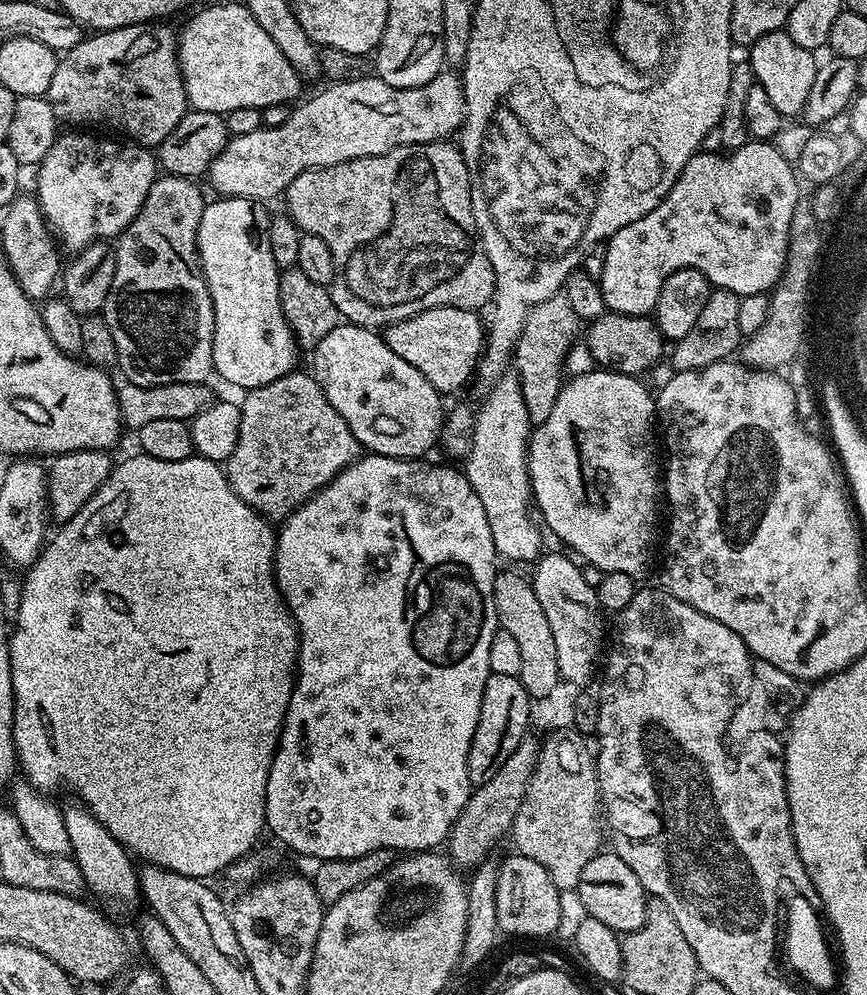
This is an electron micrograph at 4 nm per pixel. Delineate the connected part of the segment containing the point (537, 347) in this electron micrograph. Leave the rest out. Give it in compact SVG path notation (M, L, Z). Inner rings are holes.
M563 294L546 298L546 302L538 302L538 306L531 308L524 320L522 334L514 349L514 371L520 375L522 394L526 398L533 425L544 424L546 418L550 418L550 410L554 410L554 402L562 387L560 374L565 373L565 360L576 338L576 327L578 321L574 306L570 306L570 298Z

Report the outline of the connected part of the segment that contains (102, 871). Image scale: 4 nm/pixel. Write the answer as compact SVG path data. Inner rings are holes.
M75 803L63 809L66 834L70 834L70 846L72 847L70 855L82 870L85 885L89 889L92 887L93 894L101 900L99 903L109 913L128 912L135 906L136 900L138 904L141 899L137 865L132 865L134 860L128 849L113 838L110 830L106 830L106 826L98 822L98 818L94 818L91 810L83 803Z

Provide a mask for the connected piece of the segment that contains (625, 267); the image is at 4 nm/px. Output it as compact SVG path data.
M749 139L740 148L733 148L725 152L720 150L715 150L716 152L701 150L692 156L690 162L686 162L680 177L674 182L674 186L666 194L666 198L662 198L662 202L658 202L658 206L654 206L654 210L650 210L650 214L638 218L638 222L630 222L630 226L622 226L622 230L615 232L606 241L606 247L603 249L603 251L605 250L604 264L601 263L599 265L600 276L598 279L605 309L609 313L618 316L647 317L656 307L658 294L662 294L662 286L666 282L666 278L670 278L670 274L674 274L683 268L698 270L708 279L713 289L725 288L738 297L771 293L772 289L776 287L776 283L780 280L780 275L784 273L785 265L788 264L788 241L792 239L794 233L792 219L796 216L796 203L802 197L802 191L797 184L797 171L793 161L789 157L787 160L774 145L775 143L766 140Z

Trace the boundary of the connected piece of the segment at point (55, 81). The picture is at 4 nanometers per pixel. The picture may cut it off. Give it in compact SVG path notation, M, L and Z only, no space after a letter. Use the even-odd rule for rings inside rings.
M149 22L112 28L108 32L97 31L85 35L78 46L63 53L56 63L46 97L57 121L68 122L70 126L104 126L121 132L124 135L121 137L141 147L154 148L164 141L188 110L188 103L179 66L178 38L163 24Z

